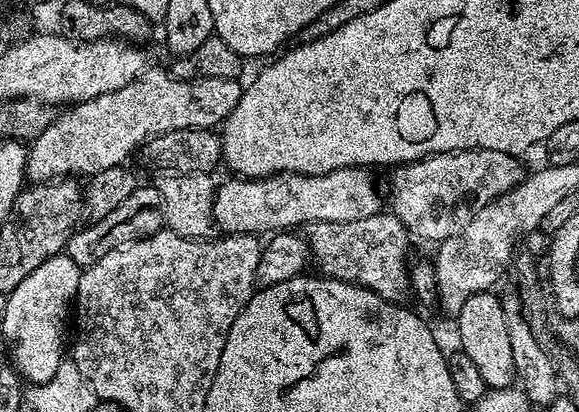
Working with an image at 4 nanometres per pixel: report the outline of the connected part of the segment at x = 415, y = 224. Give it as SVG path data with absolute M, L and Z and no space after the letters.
M456 150L453 154L432 154L429 158L420 158L418 162L406 162L394 169L393 174L393 206L391 212L399 221L401 221L405 229L409 231L416 239L426 238L432 244L440 244L445 239L455 236L455 232L459 232L467 224L471 224L471 220L482 210L493 203L496 198L503 197L504 194L509 193L516 186L520 186L521 182L527 177L527 170L521 167L522 159L516 154L508 154L507 152L495 152L494 150Z

